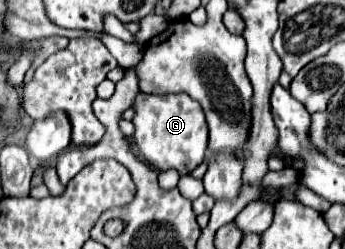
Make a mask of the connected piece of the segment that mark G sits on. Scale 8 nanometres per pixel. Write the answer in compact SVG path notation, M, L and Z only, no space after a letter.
M141 93L133 99L133 143L141 157L157 171L175 169L179 175L189 175L199 163L205 161L207 151L207 121L203 109L187 93L175 95L149 95Z

